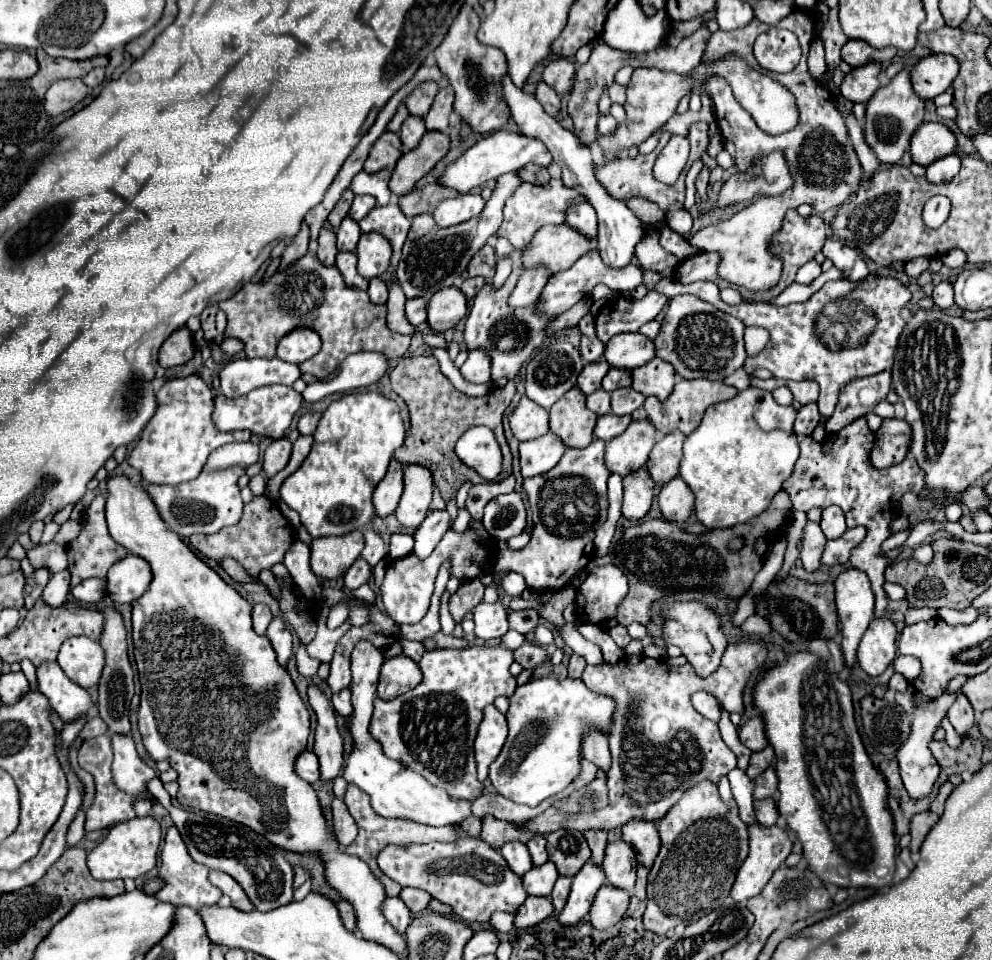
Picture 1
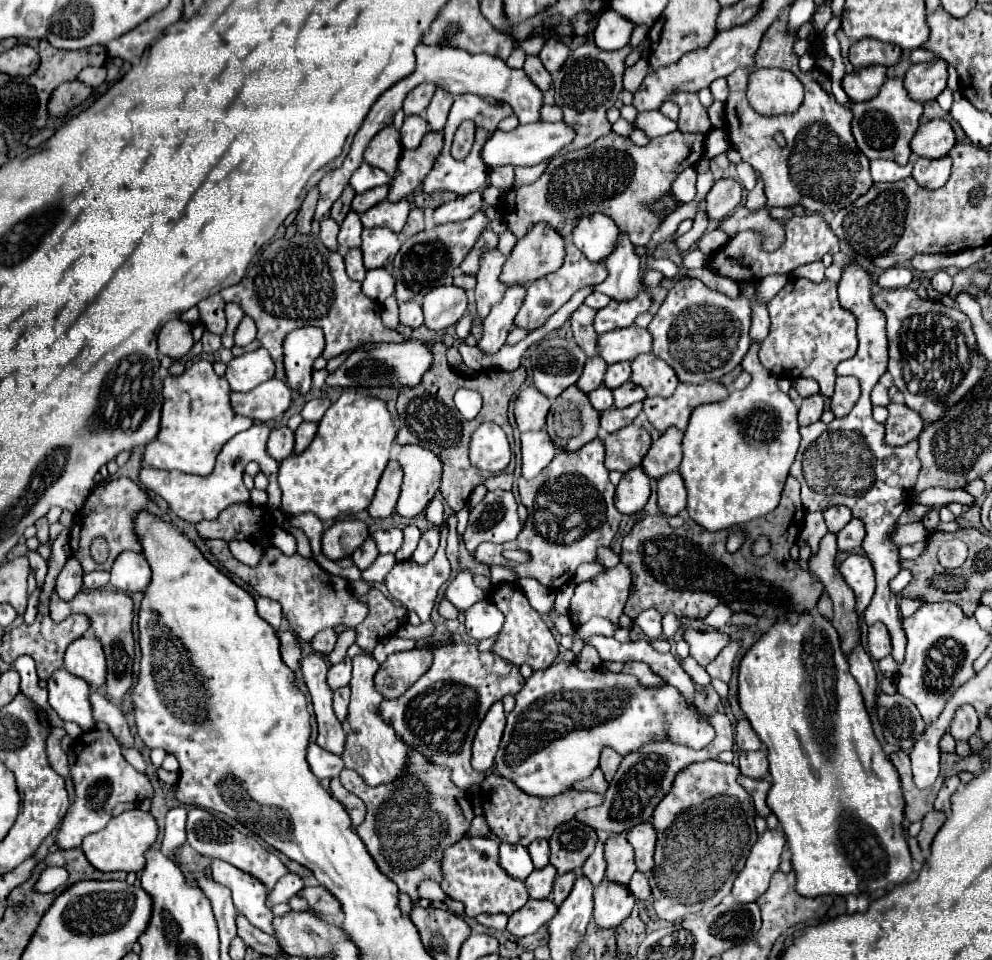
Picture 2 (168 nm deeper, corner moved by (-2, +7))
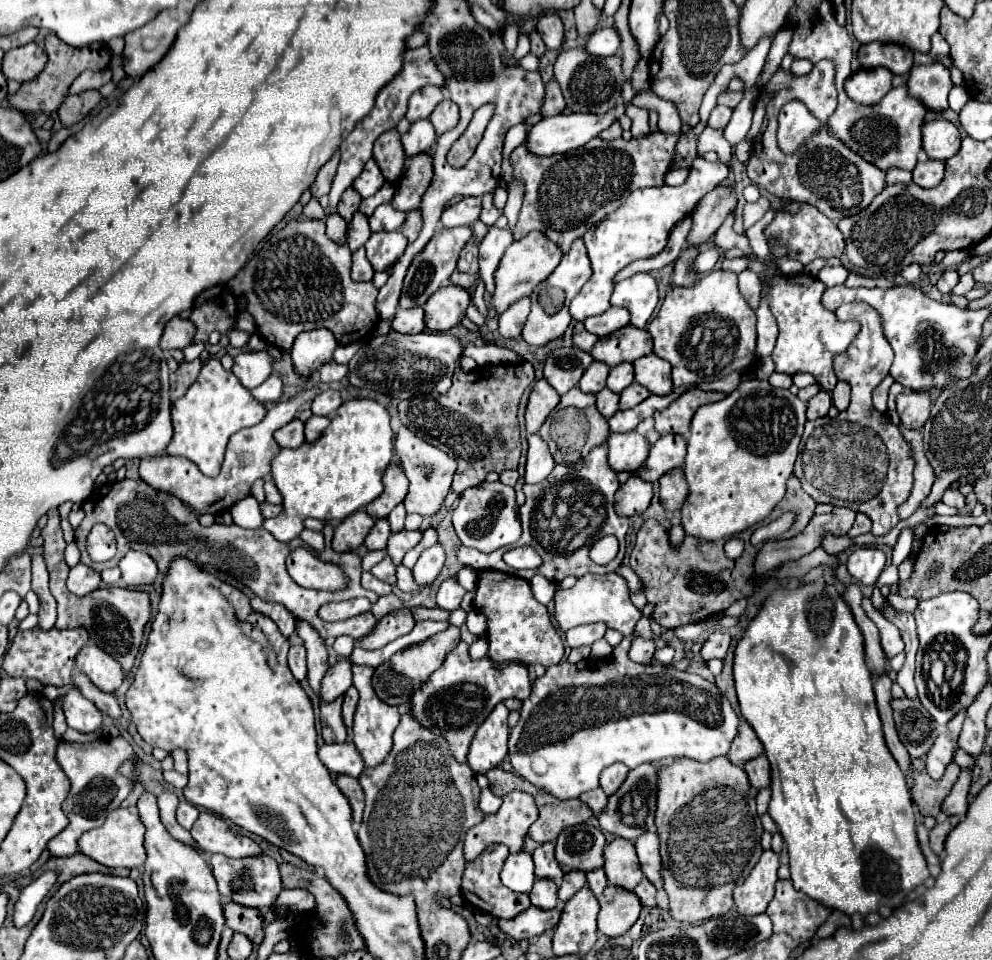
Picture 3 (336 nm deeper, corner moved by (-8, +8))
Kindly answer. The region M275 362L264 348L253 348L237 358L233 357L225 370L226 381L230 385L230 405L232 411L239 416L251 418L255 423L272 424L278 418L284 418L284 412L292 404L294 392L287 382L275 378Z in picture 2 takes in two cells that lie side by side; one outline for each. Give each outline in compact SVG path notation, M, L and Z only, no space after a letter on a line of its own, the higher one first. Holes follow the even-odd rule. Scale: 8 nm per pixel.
M253 348L237 358L233 357L225 370L231 391L248 392L273 378L275 362L264 348Z
M273 377L248 392L231 391L230 405L232 411L239 414L239 416L251 418L255 423L272 424L276 419L284 418L282 414L284 414L284 412L288 410L288 406L292 404L292 396L295 397L295 394L291 388L288 387L287 382Z

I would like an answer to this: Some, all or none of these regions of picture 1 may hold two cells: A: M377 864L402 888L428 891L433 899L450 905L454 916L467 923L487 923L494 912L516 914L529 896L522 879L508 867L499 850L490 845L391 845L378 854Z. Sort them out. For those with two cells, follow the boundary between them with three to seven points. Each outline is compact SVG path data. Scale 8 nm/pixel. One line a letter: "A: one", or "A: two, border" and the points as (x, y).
A: one

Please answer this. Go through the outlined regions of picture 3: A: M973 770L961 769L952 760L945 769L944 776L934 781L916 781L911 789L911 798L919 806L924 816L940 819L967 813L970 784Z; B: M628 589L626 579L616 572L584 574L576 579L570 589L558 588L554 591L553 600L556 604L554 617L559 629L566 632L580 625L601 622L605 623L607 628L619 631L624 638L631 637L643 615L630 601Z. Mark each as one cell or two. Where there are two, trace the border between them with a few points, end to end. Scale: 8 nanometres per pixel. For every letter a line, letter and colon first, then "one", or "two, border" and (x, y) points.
A: two, border (961, 770), (949, 793), (941, 802), (941, 814)
B: one

